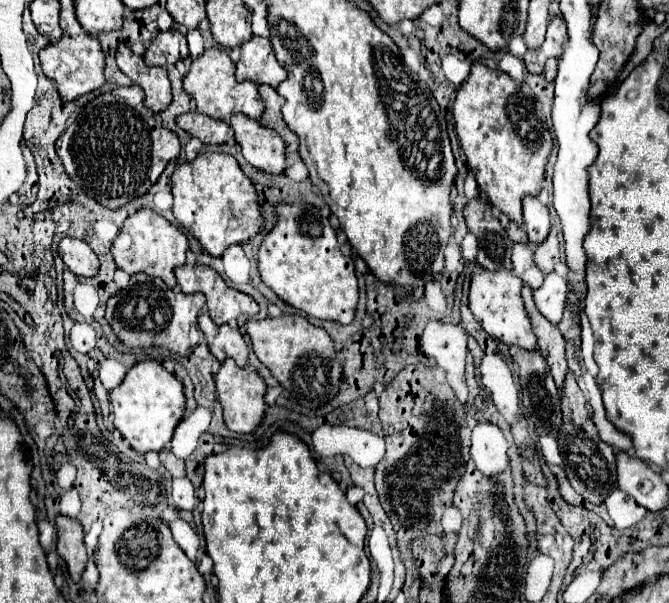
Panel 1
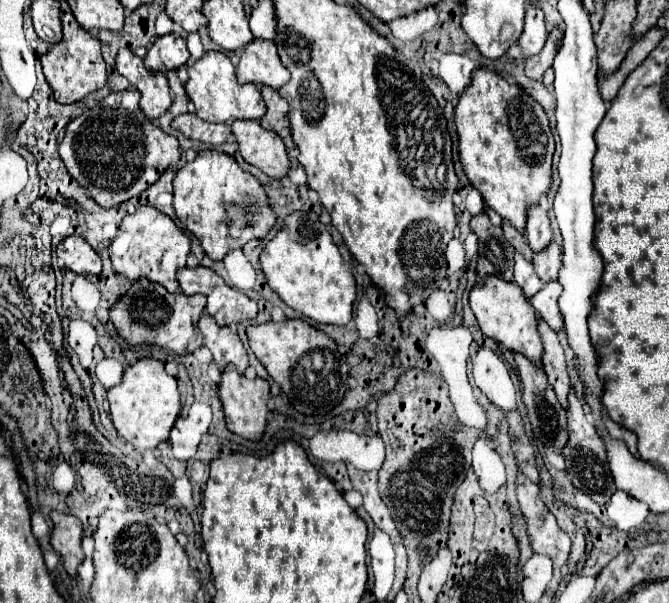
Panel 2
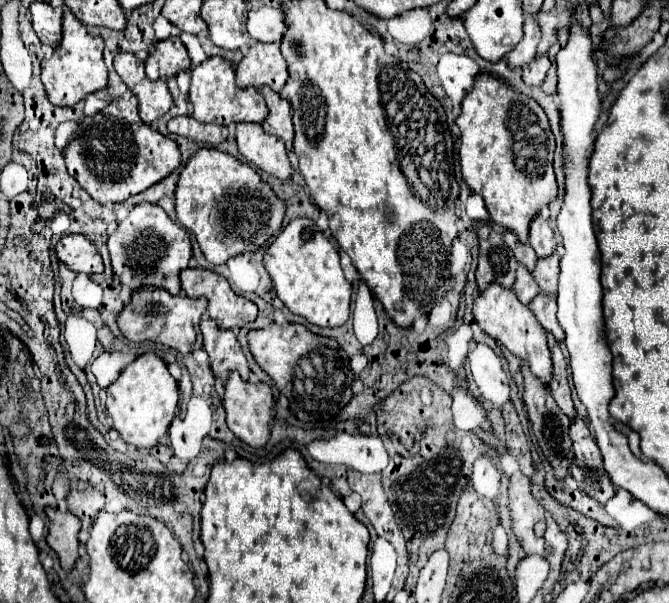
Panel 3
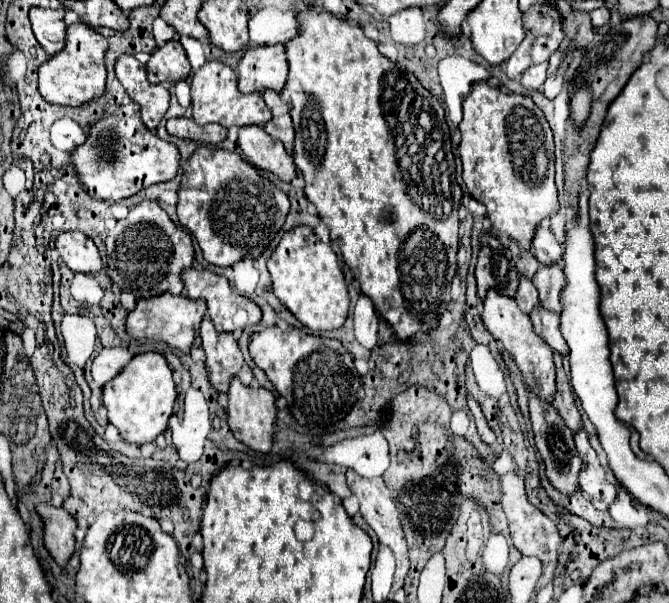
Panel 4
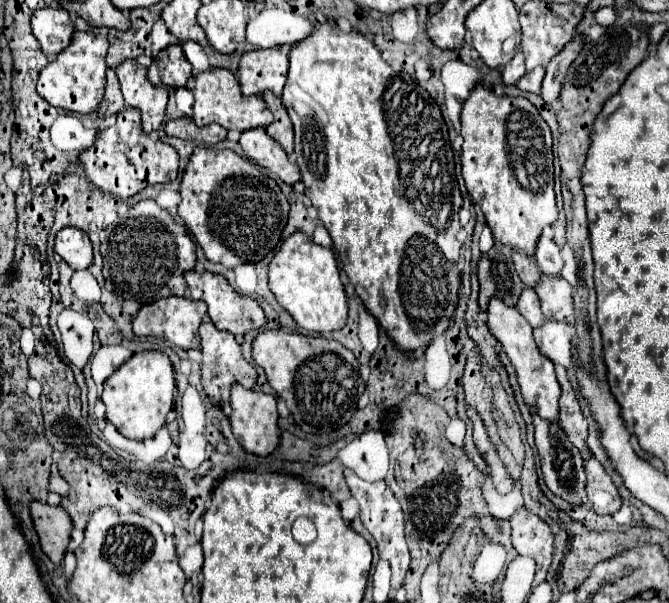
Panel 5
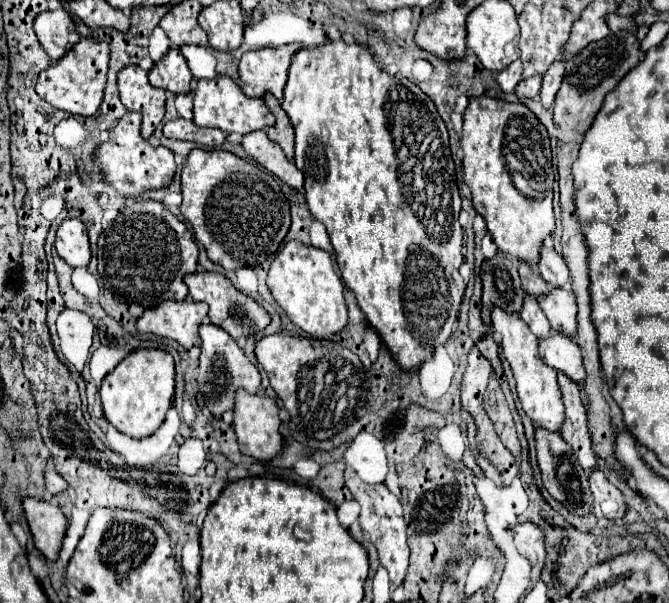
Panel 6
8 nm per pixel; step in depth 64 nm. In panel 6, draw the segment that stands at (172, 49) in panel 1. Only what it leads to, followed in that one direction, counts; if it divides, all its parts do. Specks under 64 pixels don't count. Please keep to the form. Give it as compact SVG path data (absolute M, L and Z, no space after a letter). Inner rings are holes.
M178 48L170 50L162 62L158 62L150 74L150 84L162 90L168 90L172 94L188 94L192 84L192 74L188 70L188 64Z

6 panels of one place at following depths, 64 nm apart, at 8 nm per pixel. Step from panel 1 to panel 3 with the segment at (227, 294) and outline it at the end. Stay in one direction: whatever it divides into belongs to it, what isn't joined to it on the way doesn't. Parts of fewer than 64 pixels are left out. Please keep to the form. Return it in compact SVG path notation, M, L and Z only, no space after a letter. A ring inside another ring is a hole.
M186 268L180 272L182 290L188 298L204 296L208 300L208 314L216 320L218 328L242 328L248 322L254 322L258 308L252 300L234 294L228 280L216 272L204 268Z

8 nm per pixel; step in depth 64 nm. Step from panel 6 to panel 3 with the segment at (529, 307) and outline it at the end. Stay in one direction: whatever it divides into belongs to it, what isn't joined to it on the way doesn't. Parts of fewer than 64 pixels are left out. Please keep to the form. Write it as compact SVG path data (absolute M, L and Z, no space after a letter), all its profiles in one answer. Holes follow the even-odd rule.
M520 266L518 268L518 274L516 274L516 284L514 284L514 292L516 292L516 296L520 298L520 302L522 304L530 304L532 302L532 298L540 292L540 288L536 286L536 282L534 282L534 278L532 278L532 274L524 268L524 266Z

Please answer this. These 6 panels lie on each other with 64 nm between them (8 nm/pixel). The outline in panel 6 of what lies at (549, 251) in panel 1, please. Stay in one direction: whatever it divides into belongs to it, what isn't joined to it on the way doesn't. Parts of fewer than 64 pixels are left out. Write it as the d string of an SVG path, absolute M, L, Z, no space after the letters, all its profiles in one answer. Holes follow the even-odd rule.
M554 288L548 296L538 300L552 330L574 340L576 336L576 300L570 288Z

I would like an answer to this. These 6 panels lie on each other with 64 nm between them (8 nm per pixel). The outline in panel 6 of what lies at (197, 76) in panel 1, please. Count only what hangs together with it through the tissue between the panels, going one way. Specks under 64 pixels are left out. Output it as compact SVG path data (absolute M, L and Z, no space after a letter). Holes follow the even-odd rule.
M216 76L212 80L198 80L198 88L194 92L194 122L204 128L220 128L224 134L248 134L272 126L274 116L264 100L248 98L232 78Z

